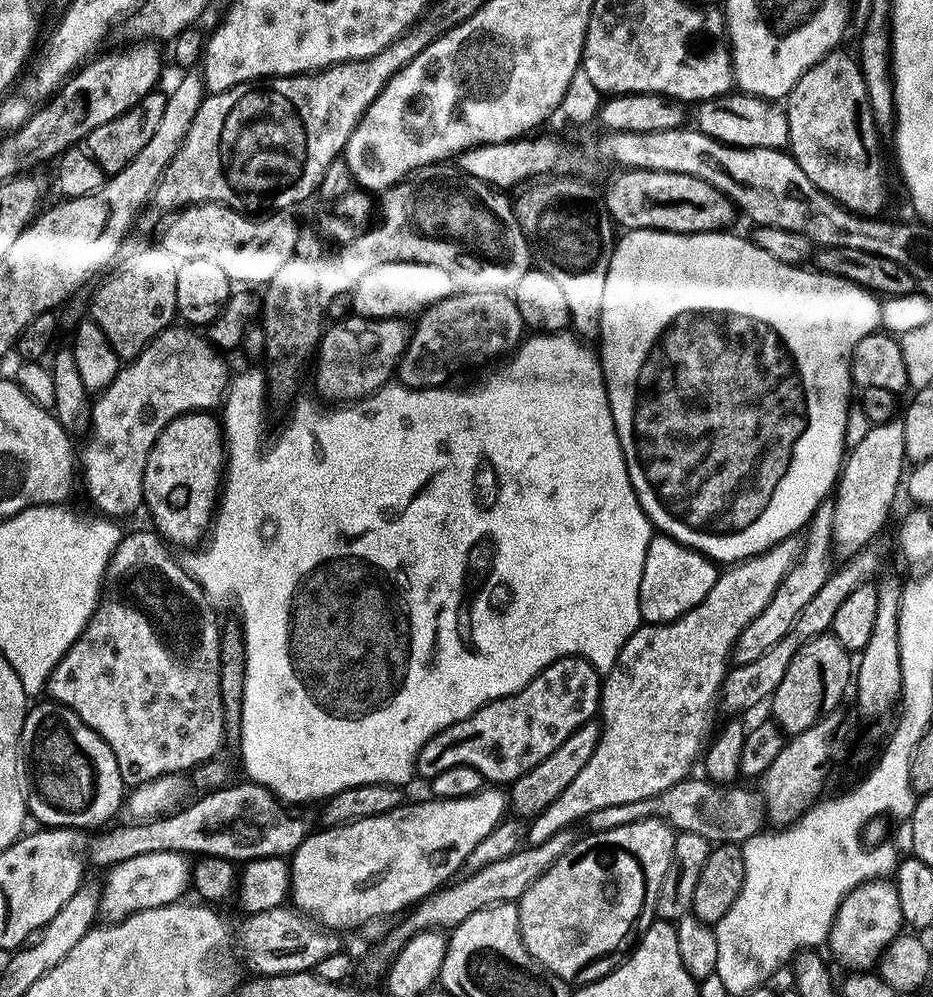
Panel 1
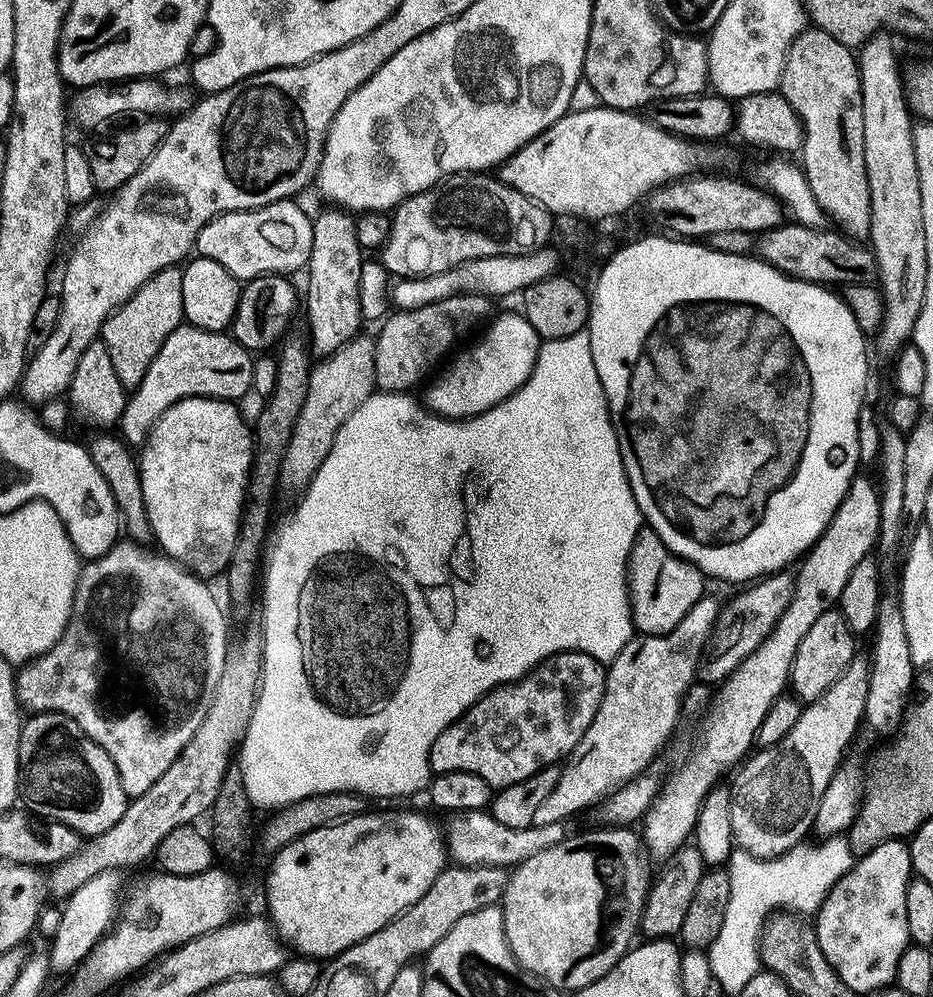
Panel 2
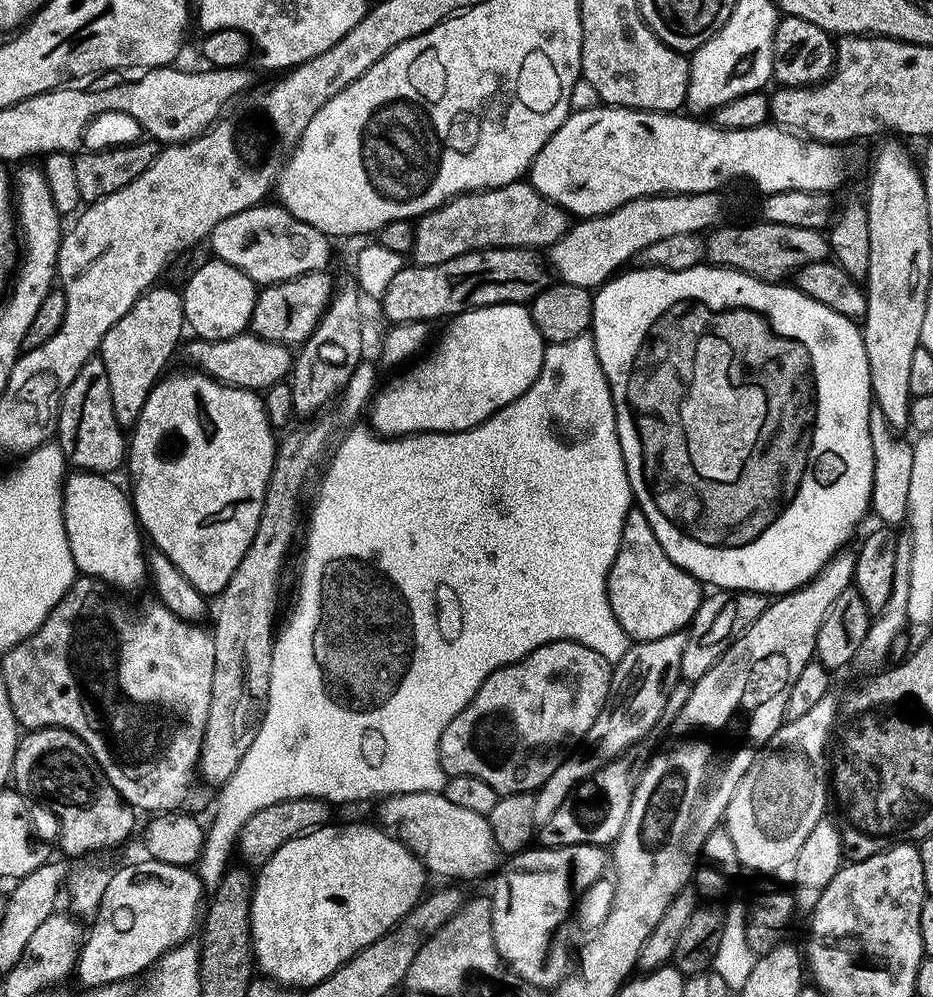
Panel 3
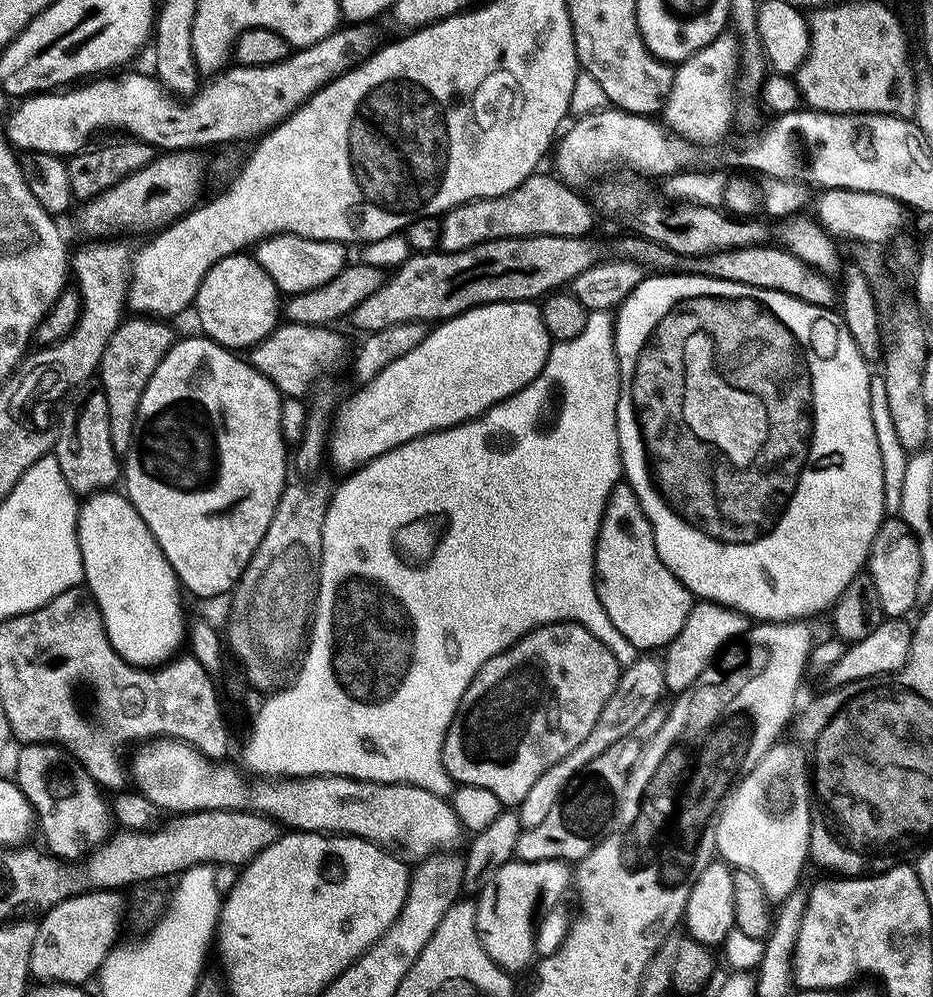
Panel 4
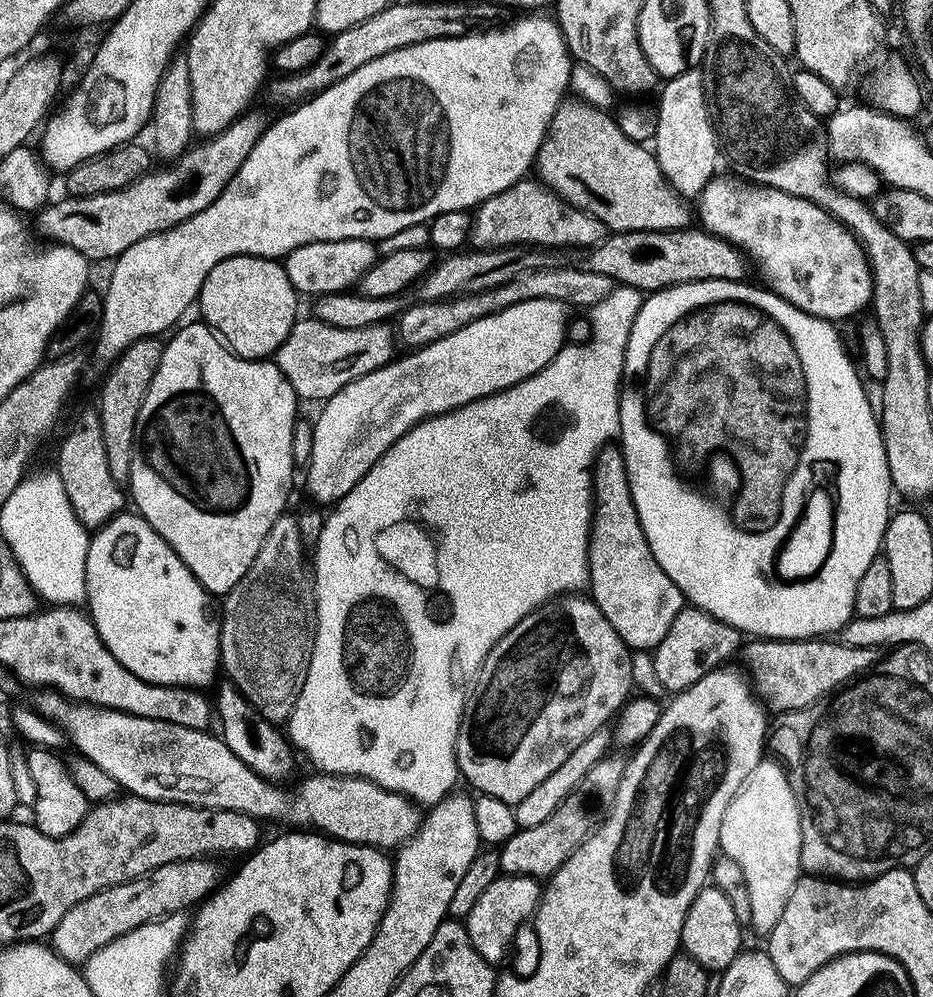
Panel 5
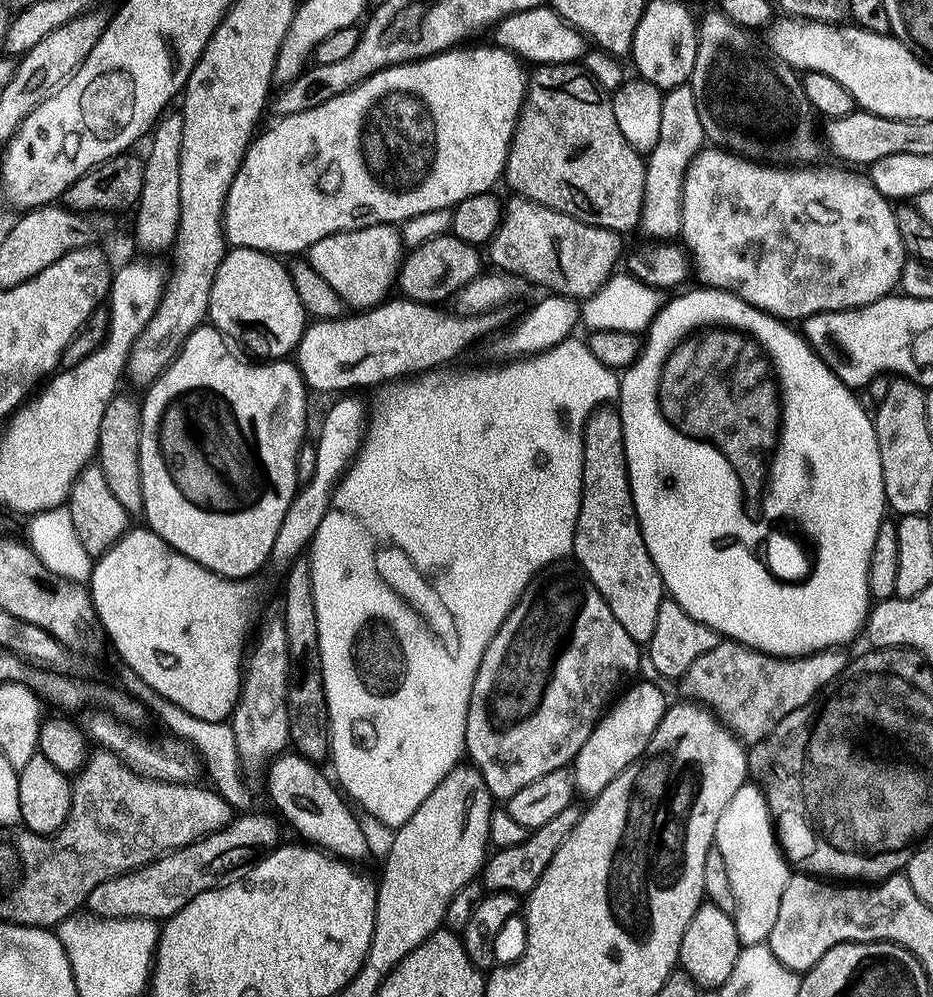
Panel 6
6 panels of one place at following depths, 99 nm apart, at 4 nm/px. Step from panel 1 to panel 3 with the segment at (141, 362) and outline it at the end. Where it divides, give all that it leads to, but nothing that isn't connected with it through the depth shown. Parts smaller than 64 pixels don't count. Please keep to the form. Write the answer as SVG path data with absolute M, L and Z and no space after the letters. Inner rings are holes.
M251 331L225 340L192 338L189 341L189 344L187 341L182 348L182 352L188 355L188 360L192 363L189 365L193 369L205 372L213 380L221 380L223 384L235 388L267 390L281 383L293 367L293 353L285 345L264 340L258 335L253 335Z

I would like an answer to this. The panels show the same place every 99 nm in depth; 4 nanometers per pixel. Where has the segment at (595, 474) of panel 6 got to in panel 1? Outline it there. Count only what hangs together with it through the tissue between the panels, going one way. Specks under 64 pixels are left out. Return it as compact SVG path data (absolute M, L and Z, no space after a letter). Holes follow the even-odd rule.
M656 534L646 550L640 583L640 619L644 624L669 624L682 614L694 610L694 606L698 606L698 602L710 594L716 581L717 565L704 553L676 540Z

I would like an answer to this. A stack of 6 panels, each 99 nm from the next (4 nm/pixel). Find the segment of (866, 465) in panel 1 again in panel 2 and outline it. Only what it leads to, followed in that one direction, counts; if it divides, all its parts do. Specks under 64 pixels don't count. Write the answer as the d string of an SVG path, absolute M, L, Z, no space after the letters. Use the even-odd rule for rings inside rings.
M864 474L857 475L840 507L836 509L834 526L829 526L812 545L800 573L795 573L796 592L792 595L790 606L786 606L782 618L778 618L774 630L764 639L762 646L751 652L719 685L718 698L711 701L707 716L702 721L704 729L692 752L692 760L685 759L682 768L663 783L654 802L644 813L642 839L649 857L657 861L664 860L674 855L687 840L689 843L689 834L695 833L696 819L708 792L721 783L720 776L726 775L728 771L731 773L753 751L752 743L772 703L783 694L784 688L786 692L789 687L798 642L806 638L806 630L810 630L810 626L814 626L814 622L818 622L824 612L833 611L842 594L842 586L846 586L850 570L854 570L854 566L858 566L858 562L862 562L862 558L873 551L871 548L877 547L880 525L874 521L880 514L880 501L875 486Z

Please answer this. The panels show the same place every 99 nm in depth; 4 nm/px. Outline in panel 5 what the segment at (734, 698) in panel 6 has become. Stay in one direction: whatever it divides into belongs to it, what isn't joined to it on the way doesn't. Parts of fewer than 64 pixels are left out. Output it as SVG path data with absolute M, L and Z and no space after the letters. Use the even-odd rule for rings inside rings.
M756 638L748 643L743 645L742 657L744 656L744 664L752 675L751 687L762 701L763 707L772 714L805 708L816 700L824 699L841 684L847 684L855 676L869 671L878 659L877 649L866 648L863 644L845 644L836 638Z

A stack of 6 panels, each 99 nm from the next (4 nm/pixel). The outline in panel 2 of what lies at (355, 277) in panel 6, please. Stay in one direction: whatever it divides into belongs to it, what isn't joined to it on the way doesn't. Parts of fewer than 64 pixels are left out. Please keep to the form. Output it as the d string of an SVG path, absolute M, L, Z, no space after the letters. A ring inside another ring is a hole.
M289 198L267 204L264 208L255 208L252 212L223 212L220 216L215 216L196 239L199 255L218 262L241 282L250 281L260 275L293 274L292 272L298 271L299 268L301 271L311 257L313 217L307 216L296 202L295 199Z

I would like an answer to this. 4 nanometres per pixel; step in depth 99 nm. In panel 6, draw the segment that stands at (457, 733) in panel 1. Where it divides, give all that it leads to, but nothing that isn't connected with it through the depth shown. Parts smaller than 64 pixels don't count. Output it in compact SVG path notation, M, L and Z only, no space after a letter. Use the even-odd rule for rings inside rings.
M559 568L539 573L528 585L527 590L521 594L520 601L513 606L500 629L494 634L494 638L486 646L486 650L482 654L482 662L476 671L472 693L468 699L464 750L472 767L482 774L492 797L500 802L506 802L514 794L518 794L518 790L522 790L522 786L530 786L530 782L538 782L538 778L546 778L546 774L559 768L568 768L576 759L578 750L582 750L586 738L590 738L590 734L600 723L601 716L617 699L621 689L633 679L631 676L639 670L640 660L642 664L641 645L636 644L634 638L630 638L630 634L626 634L626 630L622 630L618 618L614 618L614 614L610 614L610 606L604 601L602 594L598 594L594 582L590 582L583 571L571 572L568 568Z

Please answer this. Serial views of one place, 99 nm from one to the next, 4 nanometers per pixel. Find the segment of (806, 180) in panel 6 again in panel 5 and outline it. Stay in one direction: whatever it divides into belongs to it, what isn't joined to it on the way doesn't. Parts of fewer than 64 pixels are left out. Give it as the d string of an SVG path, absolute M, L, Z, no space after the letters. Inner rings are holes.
M732 174L727 175L713 176L712 181L700 192L699 223L703 231L711 232L726 243L732 244L751 263L753 260L757 270L765 276L763 283L770 286L776 295L806 314L823 320L841 322L840 320L846 319L847 316L852 316L871 305L872 270L860 241L846 225L841 224L824 208L819 208L813 200L783 193L782 190L754 185Z

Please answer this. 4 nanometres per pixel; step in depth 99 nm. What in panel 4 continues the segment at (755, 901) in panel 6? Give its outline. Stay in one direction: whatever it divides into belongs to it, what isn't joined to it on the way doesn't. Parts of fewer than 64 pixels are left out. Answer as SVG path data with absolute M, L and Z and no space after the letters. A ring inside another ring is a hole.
M777 742L772 745L770 750L766 750L766 754L746 775L737 783L735 788L729 792L724 800L724 807L720 809L720 817L718 818L718 826L716 827L716 850L721 861L727 862L733 869L741 868L742 870L750 870L750 874L754 874L754 878L758 878L758 882L762 882L762 890L766 890L768 899L773 902L785 900L790 893L797 891L800 875L804 872L804 863L809 863L808 843L810 842L810 830L812 829L812 813L814 811L814 793L810 787L810 764L806 759L805 753L801 751L795 743Z

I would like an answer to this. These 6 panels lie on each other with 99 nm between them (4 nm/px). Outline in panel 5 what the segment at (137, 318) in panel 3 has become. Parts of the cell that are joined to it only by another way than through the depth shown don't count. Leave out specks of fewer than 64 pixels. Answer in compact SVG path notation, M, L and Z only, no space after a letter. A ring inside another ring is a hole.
M149 338L134 342L111 365L112 370L100 388L98 411L102 426L102 442L106 442L106 462L110 462L110 474L114 474L118 481L127 481L132 469L138 410L142 410L146 390L150 390L150 382L158 370L163 353L164 344L159 339Z

